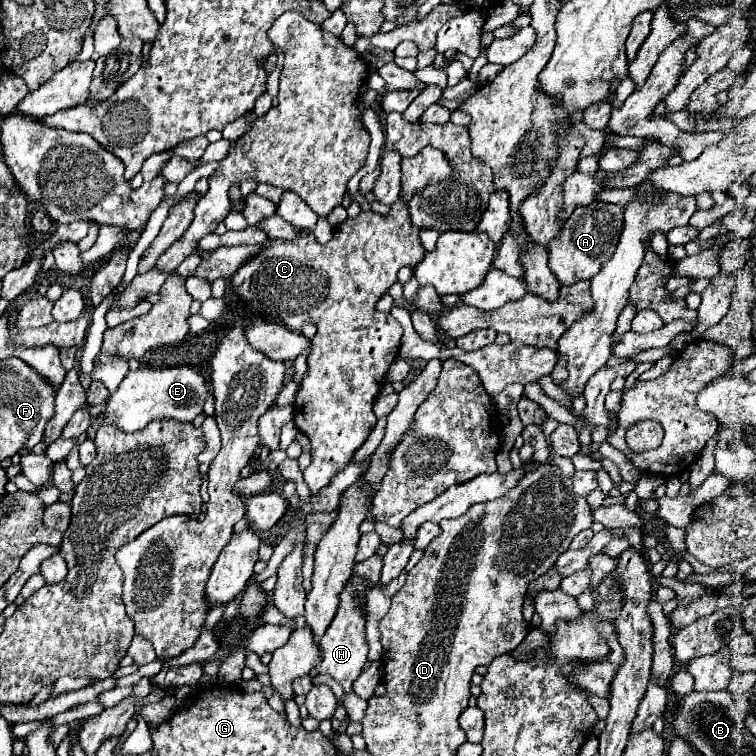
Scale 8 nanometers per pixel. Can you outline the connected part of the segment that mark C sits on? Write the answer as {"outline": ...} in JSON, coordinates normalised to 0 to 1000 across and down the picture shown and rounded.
{"outline":[[[558,196],[550,206],[532,209],[529,222],[529,259],[516,272],[511,286],[492,278],[479,278],[471,288],[458,288],[450,299],[444,299],[434,323],[423,323],[407,304],[397,304],[392,317],[354,315],[347,323],[347,333],[333,339],[333,344],[328,341],[304,368],[304,381],[317,394],[317,399],[344,415],[349,423],[365,423],[365,429],[376,429],[378,434],[394,434],[405,426],[421,431],[413,466],[407,471],[407,492],[399,503],[399,511],[394,513],[389,532],[389,561],[399,574],[407,577],[413,587],[413,611],[402,622],[402,638],[413,653],[421,653],[423,646],[434,643],[439,632],[466,611],[471,595],[481,587],[497,561],[492,537],[505,508],[511,505],[508,497],[513,487],[526,471],[532,444],[532,431],[526,423],[521,423],[519,415],[500,413],[497,402],[513,386],[513,381],[526,373],[526,357],[534,352],[548,354],[563,336],[556,320],[556,302],[545,299],[540,291],[540,265],[563,246],[579,243],[603,230],[603,225],[595,220],[595,212],[577,196]]]}

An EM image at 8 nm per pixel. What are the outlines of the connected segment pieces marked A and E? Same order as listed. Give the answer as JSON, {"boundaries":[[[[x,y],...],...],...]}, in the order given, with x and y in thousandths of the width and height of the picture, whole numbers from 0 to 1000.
{"boundaries":[[[[788,267],[778,270],[778,275],[762,275],[757,286],[746,294],[741,312],[725,323],[725,352],[730,362],[738,365],[738,373],[754,378],[765,370],[780,370],[794,360],[794,349],[807,344],[815,331],[817,315],[823,307],[823,275],[817,270]]],[[[229,484],[217,487],[185,487],[172,492],[159,513],[146,524],[138,537],[135,553],[122,553],[119,566],[153,561],[153,566],[164,571],[180,571],[193,566],[201,556],[235,556],[251,558],[262,548],[267,548],[270,526],[275,521],[275,511],[270,497],[254,484]]]]}

